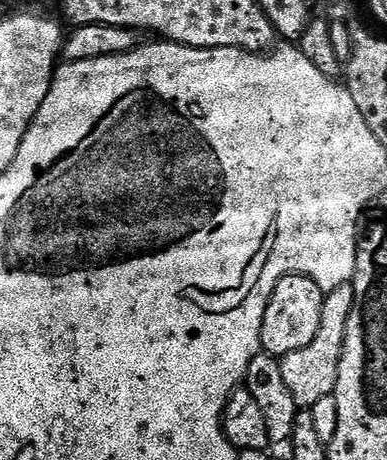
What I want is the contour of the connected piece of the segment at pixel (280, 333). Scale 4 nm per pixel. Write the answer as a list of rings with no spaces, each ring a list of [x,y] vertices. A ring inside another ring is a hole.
[[[286,274],[277,288],[273,288],[273,296],[265,308],[265,320],[261,320],[262,353],[276,360],[285,360],[289,355],[309,348],[319,335],[324,297],[324,290],[309,276]]]

